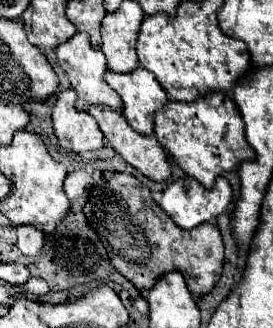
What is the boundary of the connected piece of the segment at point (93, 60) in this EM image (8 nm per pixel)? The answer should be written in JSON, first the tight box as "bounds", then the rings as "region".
{"bounds":[57,33,123,111],"region":[[[75,33],[71,39],[67,39],[65,43],[61,43],[57,49],[57,61],[63,67],[63,71],[67,73],[71,87],[77,93],[77,101],[75,107],[79,111],[87,111],[91,105],[103,105],[103,107],[111,107],[111,109],[121,109],[123,103],[119,99],[119,95],[107,85],[107,81],[103,79],[105,71],[107,71],[107,63],[105,63],[105,55],[99,49],[93,49],[89,43],[89,35],[87,33]]]}

